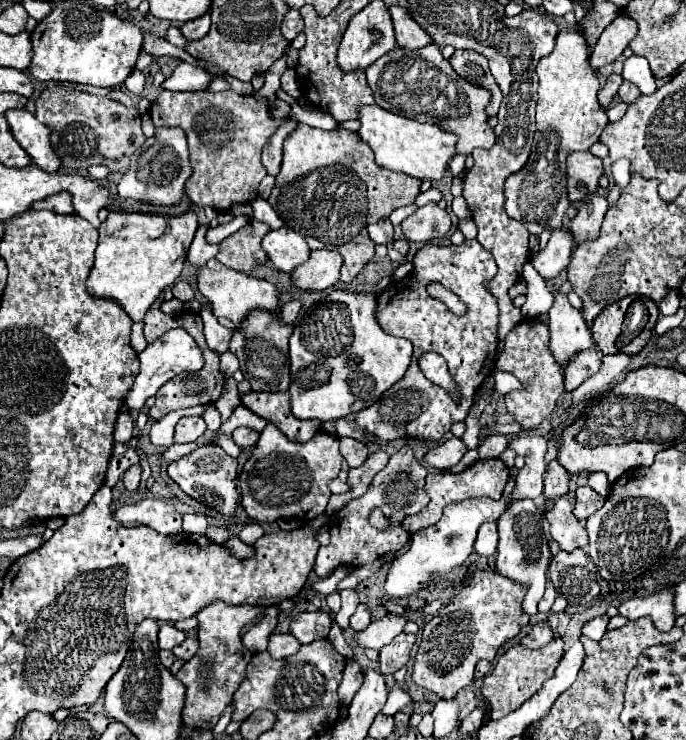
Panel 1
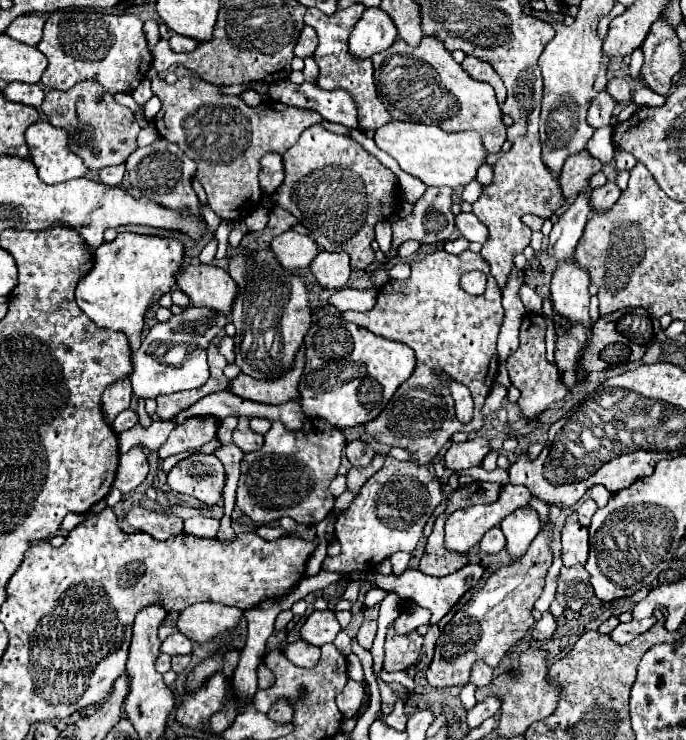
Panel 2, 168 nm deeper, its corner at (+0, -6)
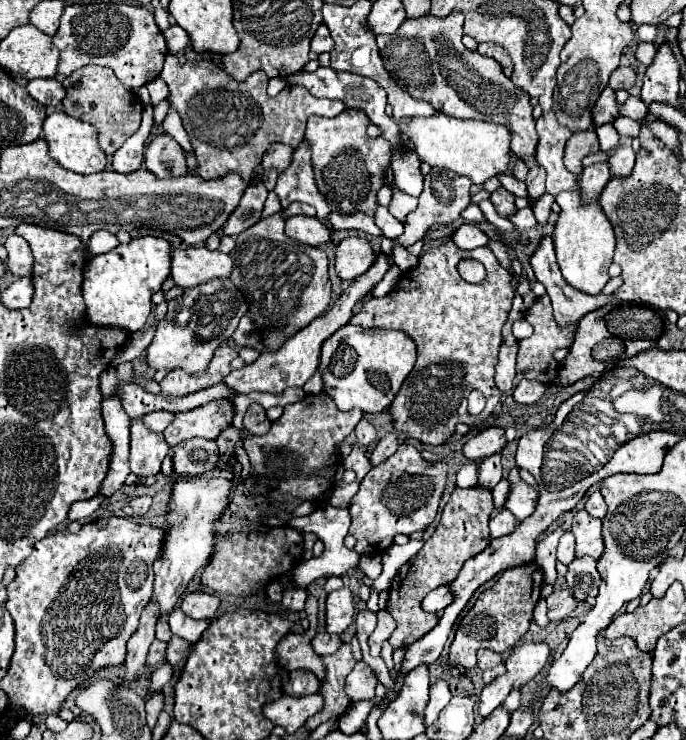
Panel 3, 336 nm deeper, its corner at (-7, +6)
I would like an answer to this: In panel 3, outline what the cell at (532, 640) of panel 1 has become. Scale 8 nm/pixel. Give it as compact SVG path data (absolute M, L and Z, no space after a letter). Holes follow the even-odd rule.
M557 586L553 590L553 594L547 596L545 600L549 606L549 620L551 622L561 622L563 618L567 618L577 608L577 600L571 596L571 592L557 588Z

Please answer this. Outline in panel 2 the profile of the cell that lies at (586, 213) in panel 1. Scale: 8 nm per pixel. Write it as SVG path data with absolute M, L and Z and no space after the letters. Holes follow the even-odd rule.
M606 182L604 186L594 188L590 192L590 208L592 208L592 212L608 212L616 204L618 196L620 196L620 190L618 190L618 186L614 182Z

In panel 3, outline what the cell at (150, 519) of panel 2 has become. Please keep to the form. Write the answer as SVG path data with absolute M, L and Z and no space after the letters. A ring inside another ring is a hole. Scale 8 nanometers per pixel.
M137 496L137 498L133 498L129 504L131 504L131 508L133 508L135 514L143 516L143 514L147 514L147 510L149 510L149 506L151 506L151 498L149 498L149 496Z

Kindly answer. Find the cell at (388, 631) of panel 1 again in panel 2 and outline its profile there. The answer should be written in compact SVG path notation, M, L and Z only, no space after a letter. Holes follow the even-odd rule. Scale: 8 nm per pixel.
M418 608L414 612L402 612L396 620L394 620L394 630L398 634L408 634L412 630L416 630L418 626L422 624L428 624L430 622L430 612L426 608Z

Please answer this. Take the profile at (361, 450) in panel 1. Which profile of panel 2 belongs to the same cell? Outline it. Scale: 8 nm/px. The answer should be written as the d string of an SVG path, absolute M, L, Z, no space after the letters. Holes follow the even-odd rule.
M352 440L352 442L348 442L344 452L346 452L346 458L350 460L350 464L356 466L356 468L366 466L366 464L374 458L374 450L372 450L366 442L362 442L362 440Z

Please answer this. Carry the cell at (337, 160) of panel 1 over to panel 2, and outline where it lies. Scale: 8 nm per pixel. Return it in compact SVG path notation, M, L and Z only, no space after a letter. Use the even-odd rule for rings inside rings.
M314 124L314 126L306 128L306 130L300 134L298 142L296 142L292 148L288 148L288 150L282 154L282 158L284 158L286 178L284 178L284 182L280 184L280 188L276 190L276 194L274 194L276 206L280 206L282 210L286 210L286 212L290 212L292 216L296 216L296 218L310 230L310 238L320 246L320 250L326 250L326 252L346 252L346 254L350 256L350 266L352 266L354 270L362 270L362 268L370 266L370 264L374 262L374 250L372 250L370 244L372 244L372 240L374 240L374 226L376 226L376 222L380 222L380 220L390 220L390 218L400 210L400 196L398 196L398 178L396 178L396 174L394 174L392 170L388 170L386 166L382 166L382 164L376 160L376 156L372 156L370 152L366 152L366 150L364 150L356 140L352 140L350 136L332 134L332 132L324 130L320 124Z

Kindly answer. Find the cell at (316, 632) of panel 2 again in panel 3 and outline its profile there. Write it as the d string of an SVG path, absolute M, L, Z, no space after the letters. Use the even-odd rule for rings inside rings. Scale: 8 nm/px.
M343 586L327 596L327 632L341 634L353 622L355 616L355 602L353 592Z

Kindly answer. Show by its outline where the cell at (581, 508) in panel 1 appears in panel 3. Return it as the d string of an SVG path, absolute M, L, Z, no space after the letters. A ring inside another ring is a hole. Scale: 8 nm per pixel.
M593 492L593 494L587 498L585 510L587 510L591 516L595 516L595 518L603 518L603 516L607 514L607 504L605 504L601 492Z

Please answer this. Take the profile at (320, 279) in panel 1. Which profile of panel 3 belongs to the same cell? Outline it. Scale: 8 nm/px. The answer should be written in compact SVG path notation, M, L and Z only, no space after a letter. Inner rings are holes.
M345 238L337 246L335 256L335 270L341 280L355 280L357 276L365 274L377 260L377 254L369 240L365 238Z

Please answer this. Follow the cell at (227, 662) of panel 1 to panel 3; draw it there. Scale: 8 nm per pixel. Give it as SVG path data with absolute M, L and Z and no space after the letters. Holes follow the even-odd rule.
M193 590L181 600L181 610L191 618L215 618L219 610L219 598L205 590Z

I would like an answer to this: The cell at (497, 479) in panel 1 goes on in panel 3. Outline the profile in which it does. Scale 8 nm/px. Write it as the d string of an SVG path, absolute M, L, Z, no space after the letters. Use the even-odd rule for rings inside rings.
M473 486L467 490L455 488L447 506L443 508L443 514L441 514L441 520L439 520L435 534L425 542L425 546L407 564L403 564L399 568L397 576L391 582L387 612L397 622L397 628L389 638L393 648L407 648L413 642L417 642L419 638L423 638L429 630L435 628L435 624L439 622L439 616L425 612L421 608L421 600L433 588L455 580L461 566L469 558L477 556L479 552L483 552L489 546L491 538L489 538L487 524L489 524L493 510L495 510L495 506L493 506L493 498L491 498L491 490L479 488L479 486Z

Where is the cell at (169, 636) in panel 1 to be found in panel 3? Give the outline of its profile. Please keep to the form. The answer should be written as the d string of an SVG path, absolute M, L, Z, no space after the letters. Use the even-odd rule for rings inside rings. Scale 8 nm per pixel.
M175 608L169 616L169 626L171 626L171 632L175 636L181 636L185 638L187 642L197 642L201 638L201 634L205 632L205 628L209 626L211 620L195 620L195 618L189 618L187 614L183 614L181 608Z

